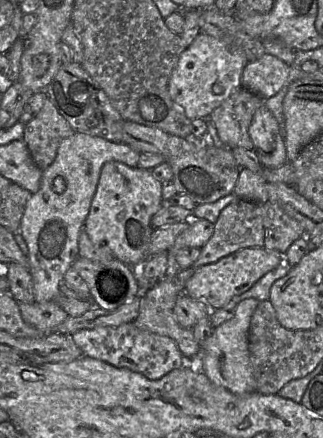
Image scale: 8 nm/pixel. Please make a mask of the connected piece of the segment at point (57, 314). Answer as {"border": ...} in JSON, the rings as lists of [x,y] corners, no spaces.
{"border":[[[54,301],[18,303],[22,319],[45,334],[62,323],[68,314]]]}

